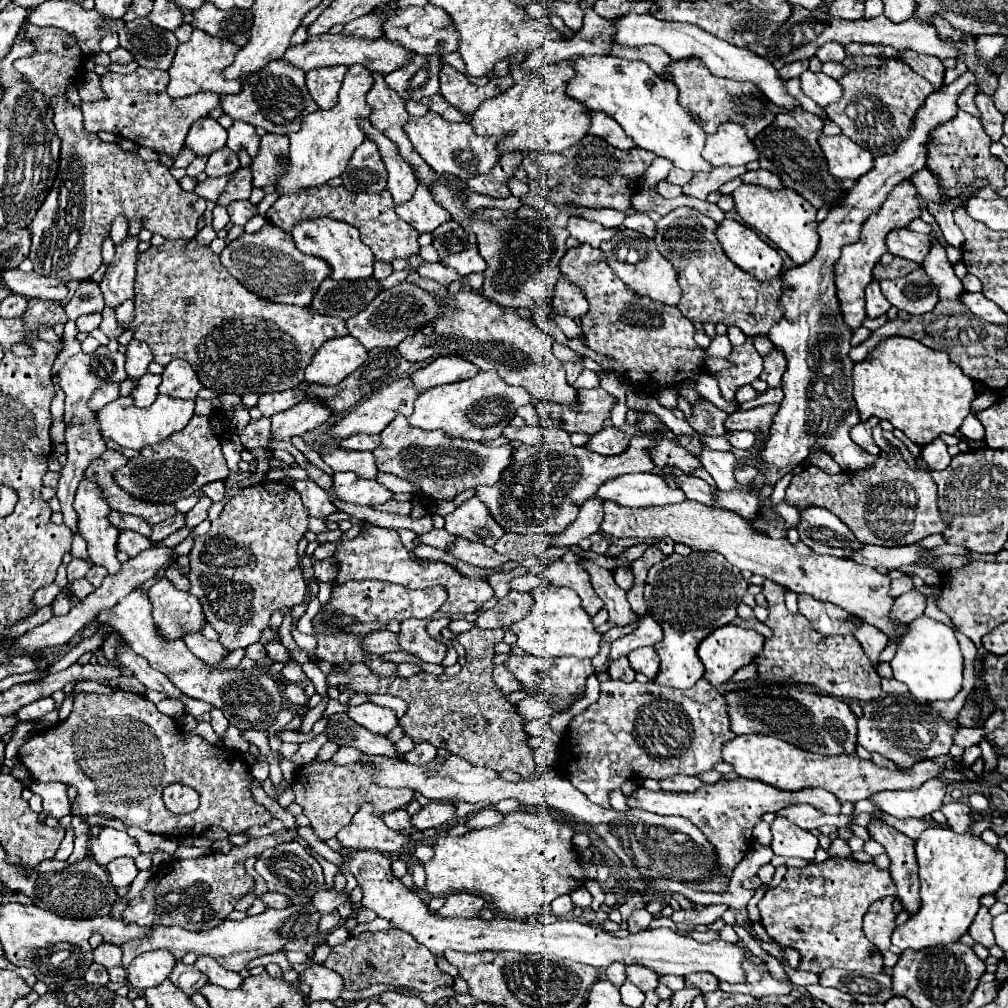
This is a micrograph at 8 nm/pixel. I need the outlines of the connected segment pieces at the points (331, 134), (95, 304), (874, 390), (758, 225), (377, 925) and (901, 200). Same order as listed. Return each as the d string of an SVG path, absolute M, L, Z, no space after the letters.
M353 64L347 68L343 86L339 90L339 102L333 110L317 110L315 114L309 114L299 132L289 134L291 140L291 168L285 176L279 178L277 182L277 190L281 194L291 194L303 188L315 188L325 184L327 180L339 176L355 148L365 140L365 132L359 126L359 120L367 120L371 106L365 102L365 96L369 92L369 88L373 86L373 72L369 68L365 68L363 64Z
M89 278L89 280L83 280L79 284L71 302L65 306L65 312L67 312L69 320L77 320L83 314L101 312L103 306L105 306L105 300L103 300L103 294L99 290L99 284Z
M891 336L883 338L877 348L869 352L869 356L853 366L853 398L861 416L861 422L867 422L871 416L879 420L889 420L897 430L901 430L911 442L919 446L927 446L939 434L955 434L963 424L965 416L971 412L971 400L975 398L973 380L965 378L959 366L953 366L945 352L935 352L923 346L917 340Z
M741 184L731 196L735 200L735 210L741 216L741 220L753 230L765 234L783 252L787 252L795 266L801 266L803 262L809 262L813 258L819 246L817 210L809 206L809 202L805 202L805 198L801 198L795 190L765 190L761 186Z
M377 917L375 920L373 920L370 923L365 924L358 924L353 931L349 931L350 935L359 935L363 932L376 932L381 931L384 929L390 929L392 928L391 923L388 920L385 920L383 918Z
M901 182L901 186L897 186L889 198L883 202L881 210L877 216L869 218L869 222L865 222L861 238L857 244L853 246L845 246L845 250L841 250L839 260L835 262L835 288L837 288L837 298L839 298L839 308L843 314L845 324L851 330L857 330L861 326L861 322L865 320L865 286L873 280L873 268L879 262L881 254L887 252L885 246L885 236L895 230L895 228L905 228L911 220L919 218L919 200L923 200L917 190L913 188L911 182Z

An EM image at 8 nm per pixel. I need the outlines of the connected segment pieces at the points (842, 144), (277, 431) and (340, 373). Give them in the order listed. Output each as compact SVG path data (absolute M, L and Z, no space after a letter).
M819 136L819 146L829 166L829 174L837 180L857 180L873 168L873 154L857 146L847 136Z
M299 402L297 406L275 414L271 418L271 438L273 440L291 440L293 436L303 436L305 432L319 428L329 420L329 410L321 408L319 402Z
M353 336L329 340L321 346L321 350L317 350L313 362L305 370L305 380L317 384L337 384L357 370L367 360L367 354L369 350Z

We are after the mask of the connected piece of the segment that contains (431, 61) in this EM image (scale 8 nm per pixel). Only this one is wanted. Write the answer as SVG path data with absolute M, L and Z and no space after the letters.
M415 54L413 62L405 66L405 70L395 70L385 74L385 82L391 90L397 92L401 100L427 100L439 92L439 56L421 56Z

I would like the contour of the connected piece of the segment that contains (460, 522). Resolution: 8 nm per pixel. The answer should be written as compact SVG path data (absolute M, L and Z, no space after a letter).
M477 496L465 500L455 508L455 512L445 516L445 530L485 546L493 546L505 534Z

